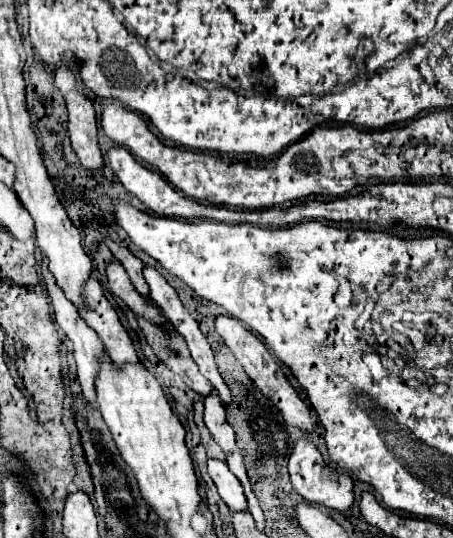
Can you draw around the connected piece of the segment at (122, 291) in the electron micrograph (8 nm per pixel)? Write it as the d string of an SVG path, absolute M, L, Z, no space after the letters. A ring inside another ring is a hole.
M111 260L111 262L107 264L107 280L109 280L109 288L113 290L113 294L117 294L135 314L141 314L141 316L145 316L147 320L157 322L157 324L161 324L161 322L165 320L165 318L159 314L159 310L157 310L153 304L149 304L149 302L133 288L133 284L131 284L125 268L121 266L121 262Z

